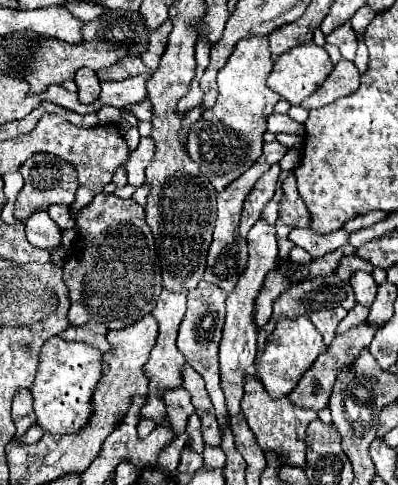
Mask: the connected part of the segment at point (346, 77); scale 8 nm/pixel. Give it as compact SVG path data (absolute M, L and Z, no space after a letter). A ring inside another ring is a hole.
M339 60L335 64L335 68L331 70L331 74L327 76L327 80L307 100L303 100L301 106L305 110L321 108L343 96L349 96L357 88L359 88L359 72L357 72L355 64L347 62L347 60Z

